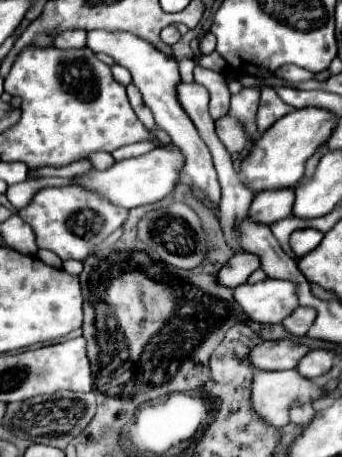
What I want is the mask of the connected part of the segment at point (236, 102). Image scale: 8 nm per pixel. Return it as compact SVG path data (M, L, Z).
M245 88L239 94L232 95L228 112L228 115L237 118L245 126L247 134L251 136L251 142L255 142L261 136L255 126L259 94L261 94L261 88Z

